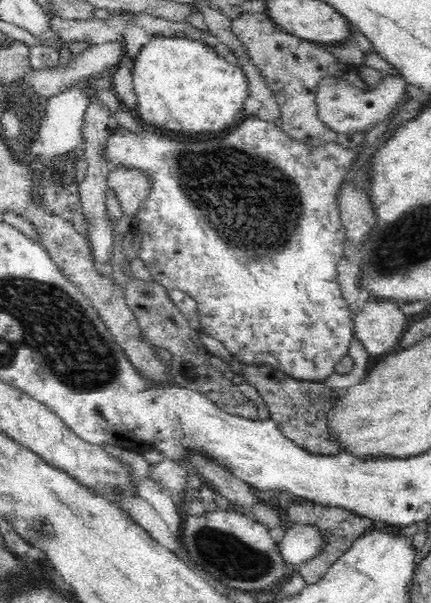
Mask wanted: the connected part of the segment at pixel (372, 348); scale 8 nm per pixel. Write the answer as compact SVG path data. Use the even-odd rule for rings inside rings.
M372 296L363 297L359 311L354 318L354 337L361 341L369 356L392 353L397 349L404 332L406 316L395 300L376 299Z

